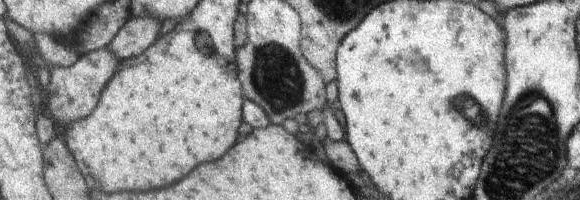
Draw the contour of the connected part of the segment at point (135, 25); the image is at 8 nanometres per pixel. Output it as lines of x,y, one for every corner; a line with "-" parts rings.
152,17
130,19
108,50
121,62
142,56
160,38
161,22

